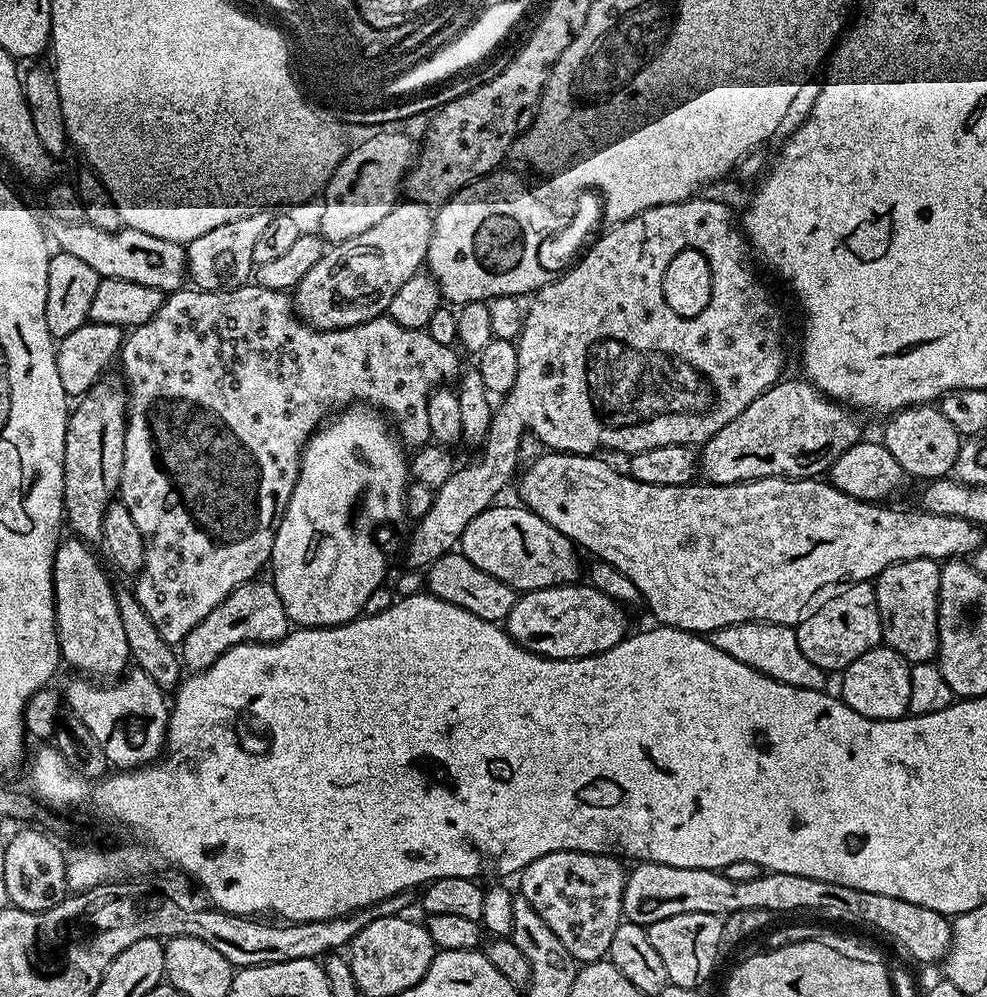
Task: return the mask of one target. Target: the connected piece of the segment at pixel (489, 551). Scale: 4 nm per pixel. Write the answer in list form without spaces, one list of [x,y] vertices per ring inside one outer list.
[[[487,508],[466,526],[458,545],[478,570],[486,570],[494,578],[502,578],[517,593],[533,592],[539,588],[549,588],[559,584],[575,584],[581,579],[580,556],[575,544],[566,534],[554,530],[538,514],[529,508]]]

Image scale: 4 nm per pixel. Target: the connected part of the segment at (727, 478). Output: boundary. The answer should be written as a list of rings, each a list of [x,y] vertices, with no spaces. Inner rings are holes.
[[[784,378],[773,384],[761,396],[754,398],[754,402],[750,402],[750,406],[746,406],[746,410],[734,418],[734,422],[726,422],[718,434],[703,444],[698,452],[698,472],[707,483],[744,484],[747,480],[775,476],[785,476],[788,480],[820,478],[831,469],[839,456],[850,450],[850,446],[860,443],[862,433],[859,422],[852,417],[855,415],[845,405],[837,404],[819,392],[807,379],[799,379]]]

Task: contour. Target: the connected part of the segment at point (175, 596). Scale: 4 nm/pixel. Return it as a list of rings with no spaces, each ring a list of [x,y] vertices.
[[[249,282],[240,288],[225,292],[201,292],[181,290],[167,293],[162,310],[154,314],[150,322],[131,329],[127,333],[124,347],[118,357],[118,368],[124,371],[123,383],[128,394],[128,425],[126,426],[126,454],[122,462],[122,478],[118,493],[119,503],[126,506],[131,518],[138,526],[145,542],[144,567],[135,577],[134,591],[142,610],[154,622],[158,634],[173,646],[183,645],[186,634],[225,600],[238,586],[247,584],[261,575],[260,567],[272,558],[274,534],[284,517],[290,494],[294,494],[296,479],[300,473],[300,455],[312,433],[325,423],[331,408],[339,409],[349,402],[366,404],[379,410],[394,425],[399,439],[409,449],[425,447],[430,440],[430,424],[427,421],[427,402],[432,392],[447,385],[447,380],[455,381],[462,371],[462,363],[456,357],[455,347],[447,348],[434,342],[426,330],[398,326],[388,315],[379,316],[358,326],[326,330],[311,328],[299,319],[294,311],[294,300],[288,292],[266,290],[261,284]]]

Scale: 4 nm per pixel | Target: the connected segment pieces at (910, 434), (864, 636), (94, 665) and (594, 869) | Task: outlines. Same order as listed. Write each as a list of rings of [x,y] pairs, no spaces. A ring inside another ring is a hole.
[[[917,406],[903,408],[887,417],[888,425],[884,428],[882,442],[890,454],[894,454],[894,462],[902,466],[905,477],[917,476],[923,482],[943,480],[951,473],[954,462],[958,458],[958,450],[962,437],[954,426],[950,426],[947,418],[936,406]]]
[[[852,582],[845,588],[848,589],[830,597],[821,608],[813,607],[795,625],[802,654],[806,654],[814,666],[832,674],[848,668],[862,654],[866,654],[866,650],[877,647],[882,640],[875,587],[868,582]]]
[[[70,536],[63,539],[56,550],[52,583],[55,590],[56,633],[60,643],[60,658],[65,665],[77,668],[77,673],[100,682],[111,682],[124,675],[130,664],[130,646],[126,642],[126,630],[122,626],[122,614],[118,614],[115,587],[102,568],[95,552],[84,541]]]
[[[551,852],[530,862],[519,873],[519,895],[534,906],[534,911],[570,950],[581,965],[603,961],[614,939],[614,930],[622,923],[622,894],[628,872],[615,855],[602,852]]]

